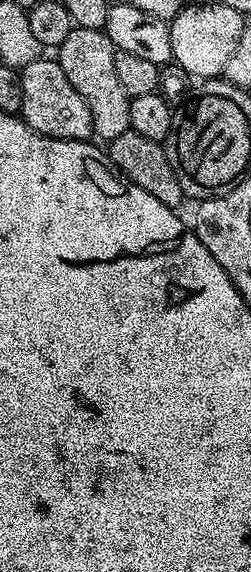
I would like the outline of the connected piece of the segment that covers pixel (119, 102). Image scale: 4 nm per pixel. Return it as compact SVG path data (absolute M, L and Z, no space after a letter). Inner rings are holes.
M73 25L70 36L62 40L58 47L58 61L62 72L66 72L66 80L74 84L74 92L86 100L86 108L90 108L92 117L93 135L101 143L107 144L122 136L130 128L130 104L126 88L122 88L122 83L114 72L114 56L116 47L112 45L108 35L103 30L94 28L82 28Z

